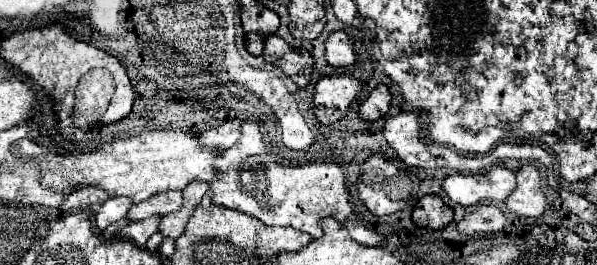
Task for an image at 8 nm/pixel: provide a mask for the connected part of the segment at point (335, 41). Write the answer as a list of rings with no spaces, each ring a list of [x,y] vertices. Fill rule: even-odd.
[[[333,32],[325,44],[325,58],[335,68],[351,66],[357,60],[353,40],[345,32]]]

